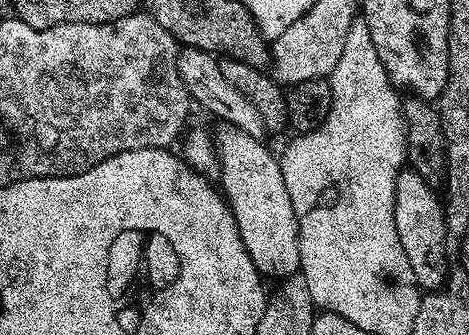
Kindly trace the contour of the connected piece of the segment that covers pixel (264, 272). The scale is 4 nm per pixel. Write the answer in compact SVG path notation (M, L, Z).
M229 126L219 129L214 136L214 146L218 150L218 166L222 176L220 191L236 218L248 258L252 258L263 278L275 276L275 281L281 282L287 276L299 275L301 258L296 210L292 210L292 198L288 198L288 186L284 186L279 157L275 153L273 156L259 137L244 134L244 130Z

